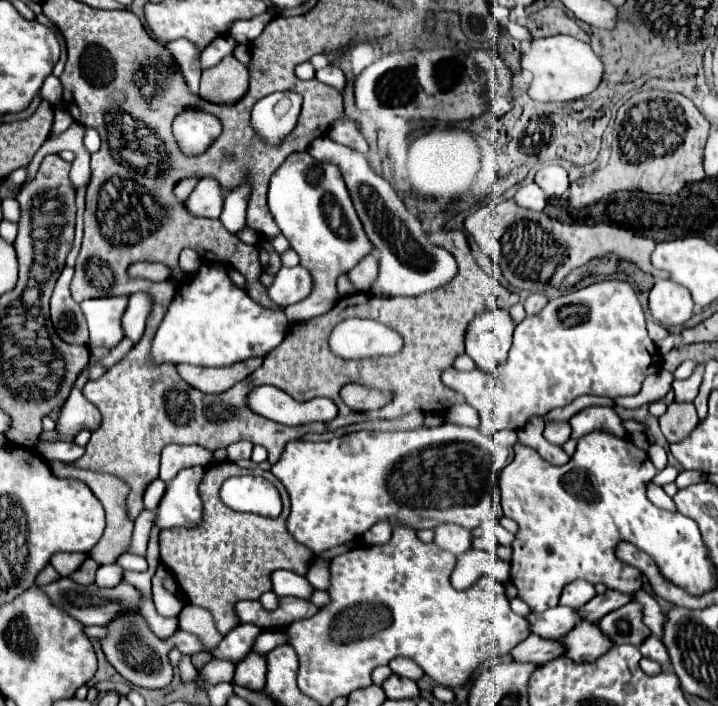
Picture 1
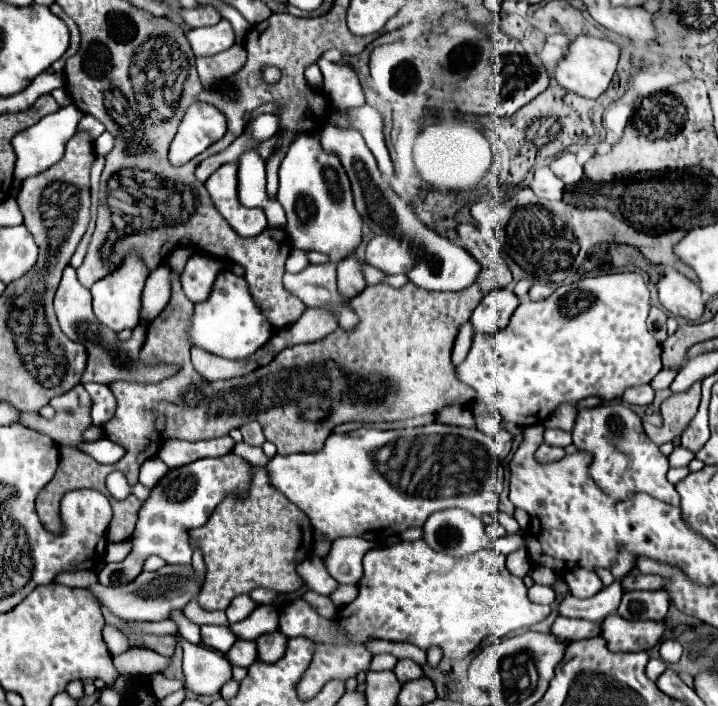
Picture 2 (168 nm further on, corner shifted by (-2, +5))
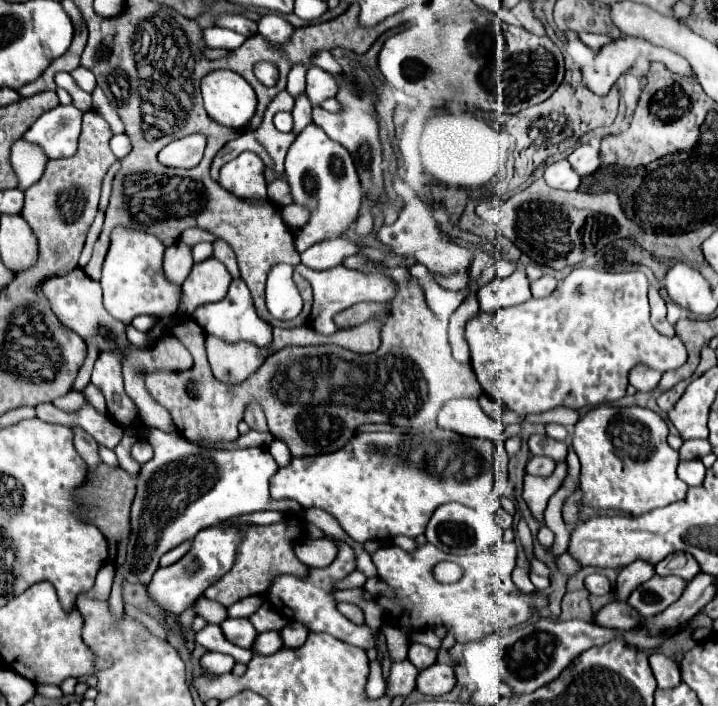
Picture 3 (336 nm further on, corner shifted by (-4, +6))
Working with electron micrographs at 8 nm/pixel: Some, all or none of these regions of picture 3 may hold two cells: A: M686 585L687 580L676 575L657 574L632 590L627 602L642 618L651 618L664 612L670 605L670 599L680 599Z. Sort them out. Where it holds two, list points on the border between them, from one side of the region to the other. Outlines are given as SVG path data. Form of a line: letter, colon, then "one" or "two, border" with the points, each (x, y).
A: one

